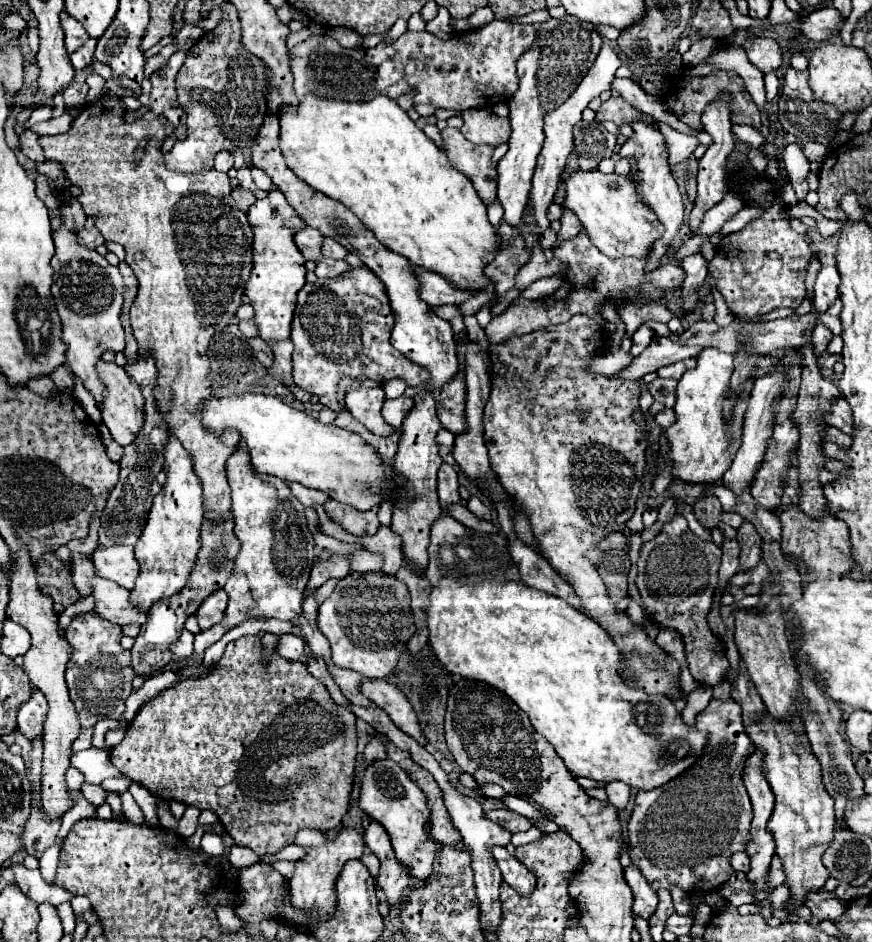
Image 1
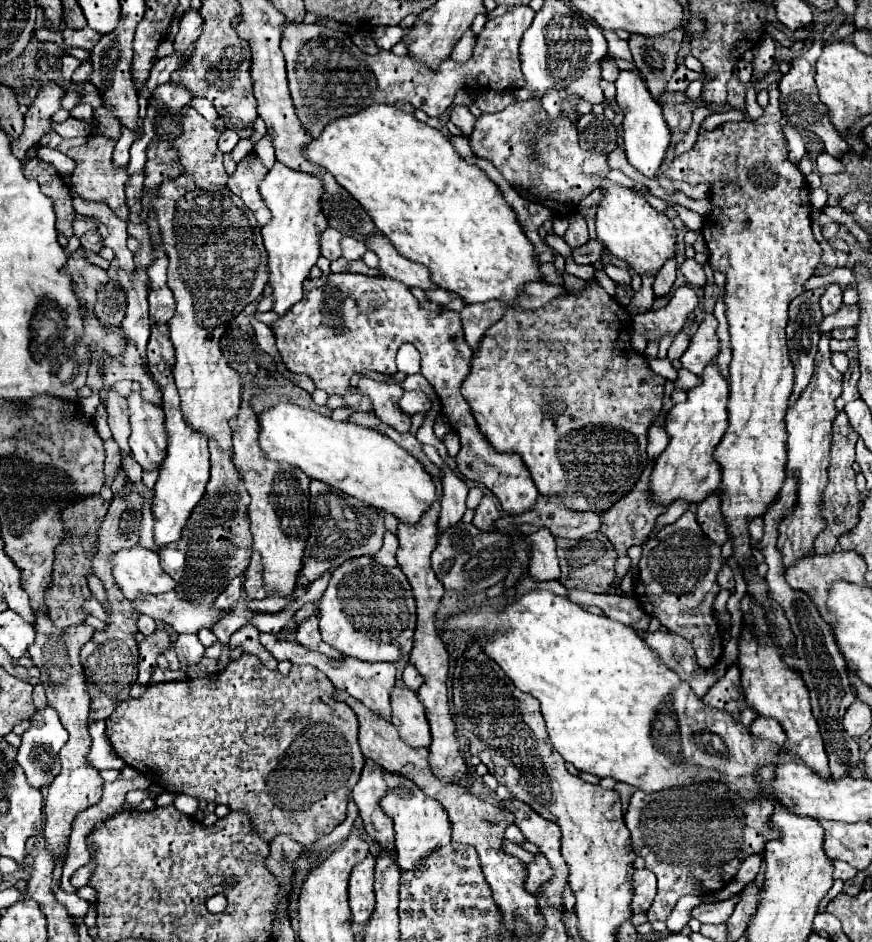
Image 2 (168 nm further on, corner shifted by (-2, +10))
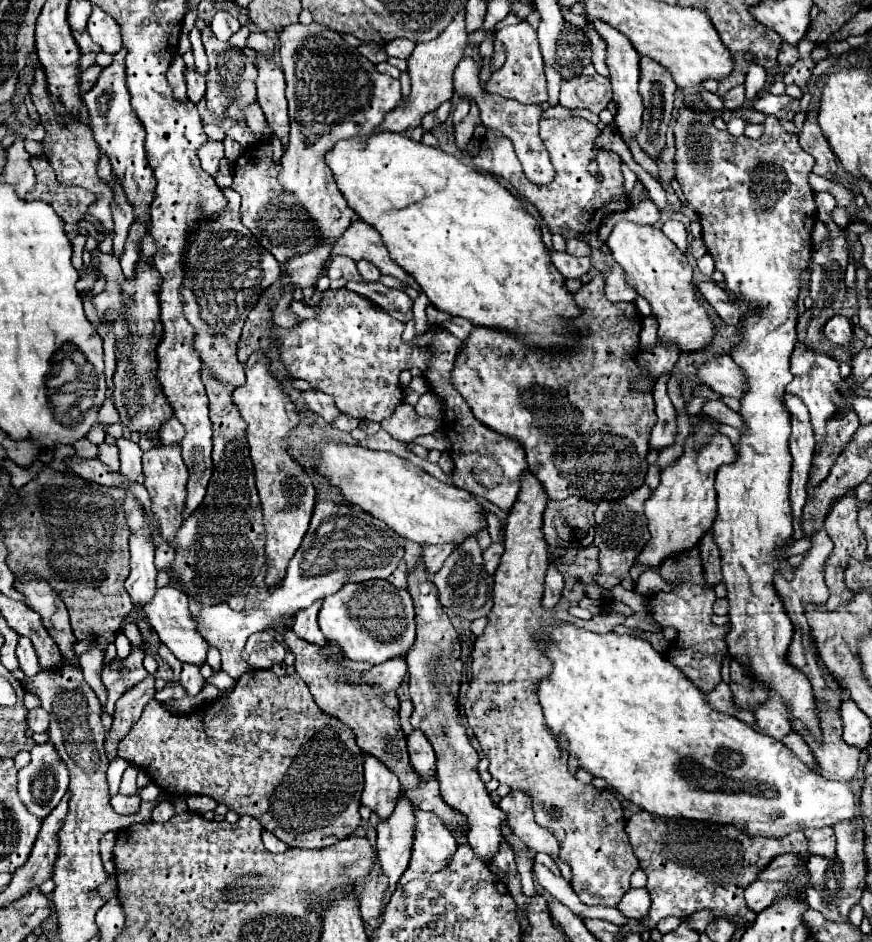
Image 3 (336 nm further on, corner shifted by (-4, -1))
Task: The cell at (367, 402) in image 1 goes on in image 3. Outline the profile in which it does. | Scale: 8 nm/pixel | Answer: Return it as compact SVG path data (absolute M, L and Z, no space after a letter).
M408 403L398 405L398 409L392 413L392 417L384 419L380 425L382 425L384 431L388 431L394 439L398 439L402 443L410 443L418 435L436 433L440 429L440 425L438 425L436 419L416 415L414 407L408 405Z

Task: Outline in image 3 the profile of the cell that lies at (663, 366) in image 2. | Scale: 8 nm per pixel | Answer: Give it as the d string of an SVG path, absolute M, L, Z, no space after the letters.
M708 401L704 405L704 413L710 415L710 417L714 417L716 421L726 423L726 425L732 425L736 429L744 427L744 421L740 419L740 415L736 411L732 411L730 407L726 407L722 401Z

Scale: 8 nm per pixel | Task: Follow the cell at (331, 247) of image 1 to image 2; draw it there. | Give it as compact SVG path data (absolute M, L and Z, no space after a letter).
M350 236L342 238L342 256L350 258L350 260L358 260L362 258L362 254L366 252L366 246L360 240L354 240Z

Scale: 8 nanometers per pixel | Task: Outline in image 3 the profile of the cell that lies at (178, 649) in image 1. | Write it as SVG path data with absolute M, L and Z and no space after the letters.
M184 663L184 669L182 669L182 677L180 677L180 685L184 687L184 691L188 695L198 695L204 687L204 679L200 675L200 669L196 665L190 665L190 663Z

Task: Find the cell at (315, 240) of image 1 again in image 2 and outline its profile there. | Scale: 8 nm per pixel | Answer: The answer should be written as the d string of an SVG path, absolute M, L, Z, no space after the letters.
M326 228L324 232L320 232L320 252L322 252L322 256L326 256L328 260L340 258L342 256L340 238L342 238L342 234L334 228Z

